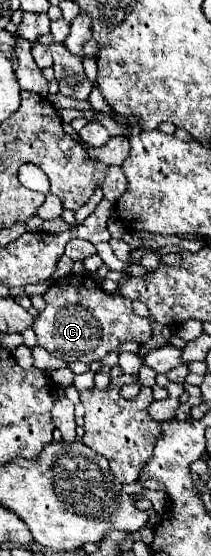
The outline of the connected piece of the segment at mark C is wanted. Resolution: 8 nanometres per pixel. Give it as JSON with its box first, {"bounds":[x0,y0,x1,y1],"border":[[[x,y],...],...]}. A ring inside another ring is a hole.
{"bounds":[32,274,154,364],"border":[[[72,274],[56,280],[44,292],[44,300],[46,308],[32,328],[38,336],[38,346],[46,348],[56,358],[90,364],[104,358],[108,352],[118,350],[124,342],[134,340],[146,344],[152,338],[154,318],[136,316],[128,298],[106,294],[100,288],[100,282],[90,274]]]}

